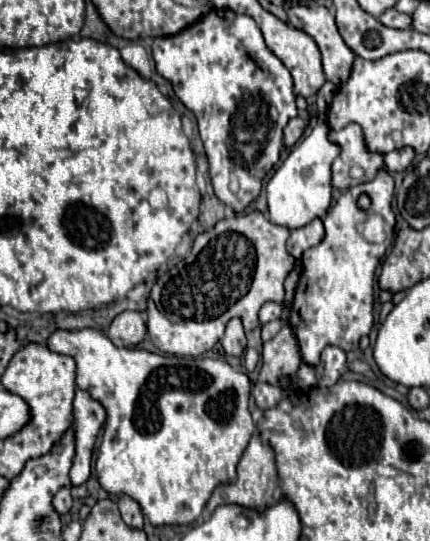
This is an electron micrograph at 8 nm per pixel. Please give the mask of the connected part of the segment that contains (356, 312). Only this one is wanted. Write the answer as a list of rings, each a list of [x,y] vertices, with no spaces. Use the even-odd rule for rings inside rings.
[[[380,169],[374,181],[342,191],[340,199],[324,219],[324,241],[302,255],[304,269],[300,273],[288,321],[298,341],[300,357],[306,365],[316,367],[320,363],[320,353],[326,345],[338,345],[344,351],[356,351],[360,337],[370,333],[374,323],[374,271],[382,255],[386,253],[388,243],[368,243],[360,235],[360,223],[364,223],[368,215],[378,213],[390,227],[388,239],[392,239],[392,229],[396,225],[396,215],[392,211],[392,195],[394,179],[386,169]],[[360,195],[370,197],[368,209],[358,207]]]

